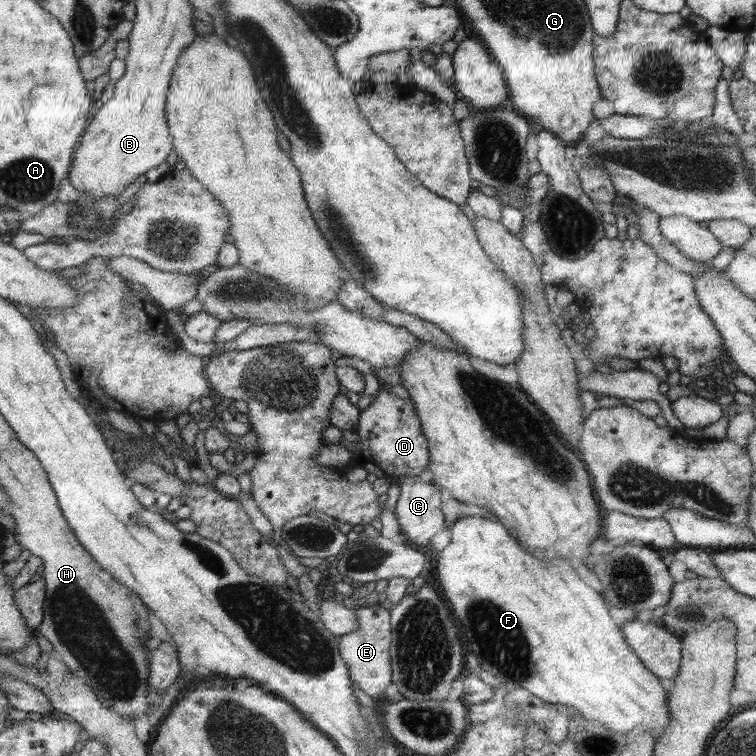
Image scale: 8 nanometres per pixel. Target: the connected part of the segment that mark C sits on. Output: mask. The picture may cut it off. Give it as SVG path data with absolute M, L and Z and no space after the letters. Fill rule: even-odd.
M418 476L399 482L400 495L394 515L409 546L427 546L431 536L443 530L443 514L439 510L439 486L421 481Z

